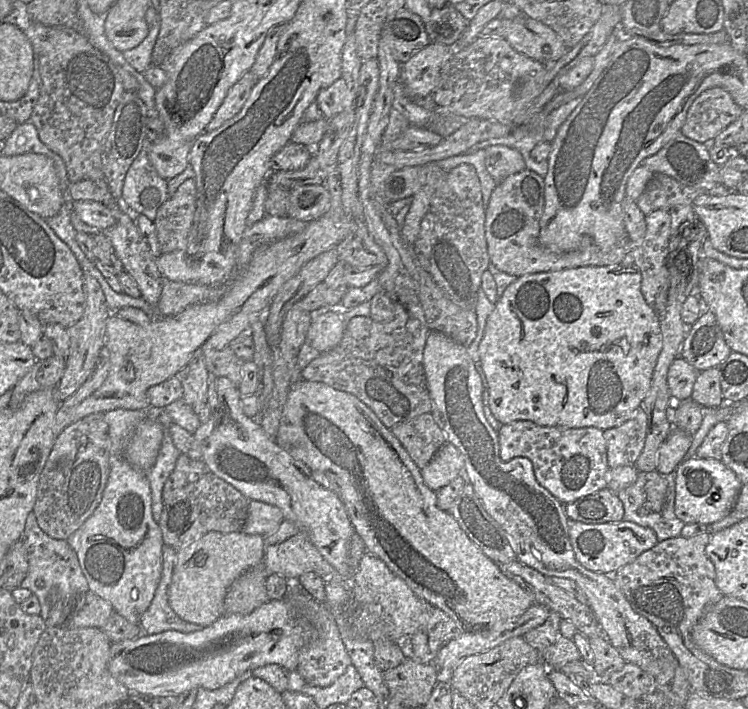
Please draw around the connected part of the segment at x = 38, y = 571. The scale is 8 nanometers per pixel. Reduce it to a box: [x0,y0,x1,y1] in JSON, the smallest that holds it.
[20,512,89,628]

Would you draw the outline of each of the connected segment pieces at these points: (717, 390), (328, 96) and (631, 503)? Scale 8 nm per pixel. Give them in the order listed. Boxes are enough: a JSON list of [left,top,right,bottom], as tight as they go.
[[690,368,724,408],[315,77,356,120],[617,472,686,542]]

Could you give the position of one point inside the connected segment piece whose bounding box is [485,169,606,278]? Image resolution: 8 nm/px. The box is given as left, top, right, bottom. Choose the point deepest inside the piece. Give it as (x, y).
(512, 223)

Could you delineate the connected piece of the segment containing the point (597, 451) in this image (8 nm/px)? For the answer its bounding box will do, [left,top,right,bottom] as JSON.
[498,420,607,504]

